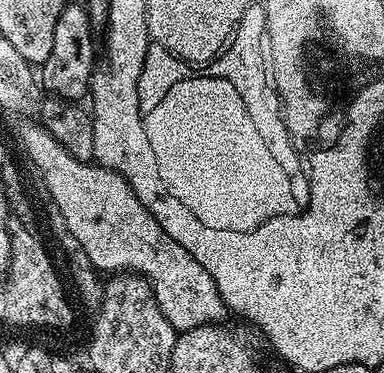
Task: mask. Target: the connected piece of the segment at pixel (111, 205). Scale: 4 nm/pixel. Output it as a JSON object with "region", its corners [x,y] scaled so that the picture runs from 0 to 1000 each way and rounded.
{"region":[[[104,327],[63,332],[52,335],[49,370],[55,359],[55,386],[76,405],[73,437],[83,440],[107,472],[135,555],[164,579],[174,617],[216,660],[221,694],[240,716],[245,708],[258,727],[273,729],[271,735],[359,735],[378,743],[398,769],[414,831],[424,831],[435,863],[445,863],[445,874],[456,882],[516,879],[531,869],[583,861],[591,828],[549,735],[529,724],[529,713],[508,702],[497,678],[477,670],[477,660],[466,660],[466,649],[456,649],[445,627],[435,627],[435,617],[414,606],[414,595],[404,595],[404,584],[378,560],[372,542],[362,542],[352,509],[341,509],[336,491],[307,461],[268,450],[250,434],[208,429],[174,413],[169,394],[117,346],[115,332]]]}

